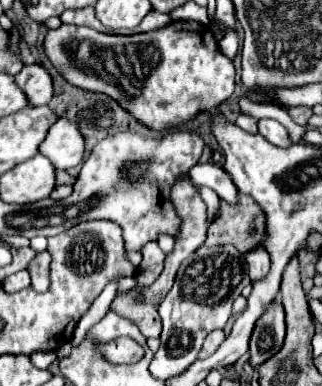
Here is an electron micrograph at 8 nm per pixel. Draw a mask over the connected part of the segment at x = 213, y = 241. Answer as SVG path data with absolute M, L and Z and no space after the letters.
M238 193L238 203L220 203L218 219L208 227L204 245L234 245L242 249L242 255L264 247L266 219L262 207L244 193Z

